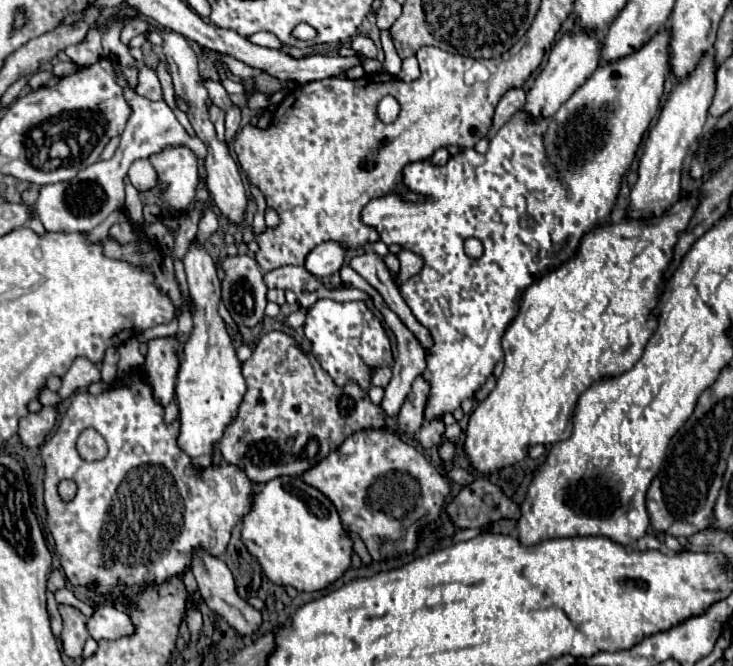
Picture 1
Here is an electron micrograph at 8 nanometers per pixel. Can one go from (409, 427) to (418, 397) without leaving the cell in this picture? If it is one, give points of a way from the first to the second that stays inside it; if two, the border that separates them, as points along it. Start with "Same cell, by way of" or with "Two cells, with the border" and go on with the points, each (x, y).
Same cell, by way of (418, 411)

